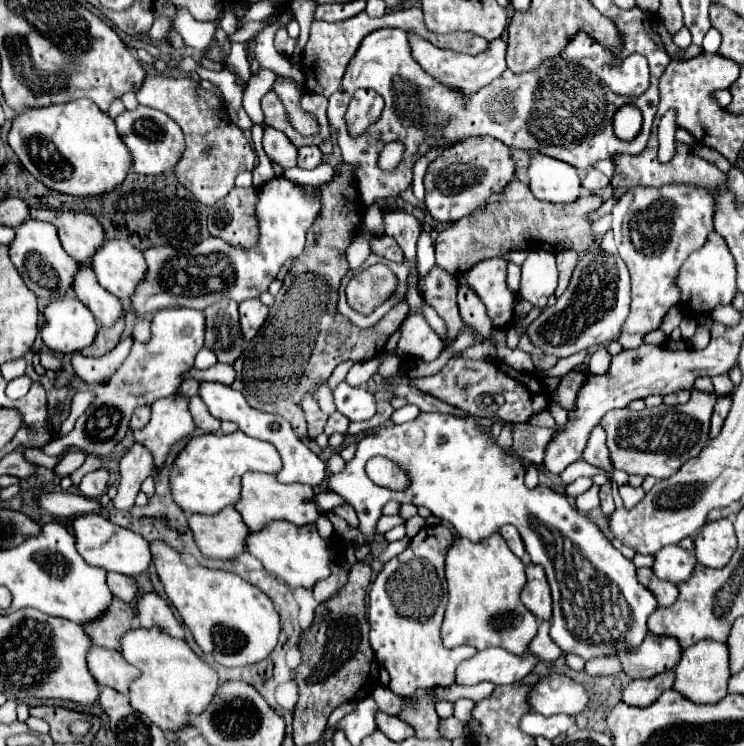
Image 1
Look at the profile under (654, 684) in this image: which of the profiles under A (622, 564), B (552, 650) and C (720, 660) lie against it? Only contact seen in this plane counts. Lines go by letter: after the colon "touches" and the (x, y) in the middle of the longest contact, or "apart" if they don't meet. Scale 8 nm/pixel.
A: apart
B: apart
C: touches (673, 678)

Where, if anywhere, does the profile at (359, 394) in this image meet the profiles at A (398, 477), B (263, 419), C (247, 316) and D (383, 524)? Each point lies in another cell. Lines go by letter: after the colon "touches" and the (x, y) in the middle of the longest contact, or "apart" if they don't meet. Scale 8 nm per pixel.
A: apart
B: apart
C: apart
D: apart

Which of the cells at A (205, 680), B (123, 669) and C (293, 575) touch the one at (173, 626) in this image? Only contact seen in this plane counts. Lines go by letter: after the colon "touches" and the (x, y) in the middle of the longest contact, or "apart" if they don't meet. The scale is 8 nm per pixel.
A: touches (162, 630)
B: apart
C: apart

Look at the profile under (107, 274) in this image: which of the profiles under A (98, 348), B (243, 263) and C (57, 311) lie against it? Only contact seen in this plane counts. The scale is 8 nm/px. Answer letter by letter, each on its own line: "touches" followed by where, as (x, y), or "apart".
A: apart
B: touches (143, 273)
C: apart

